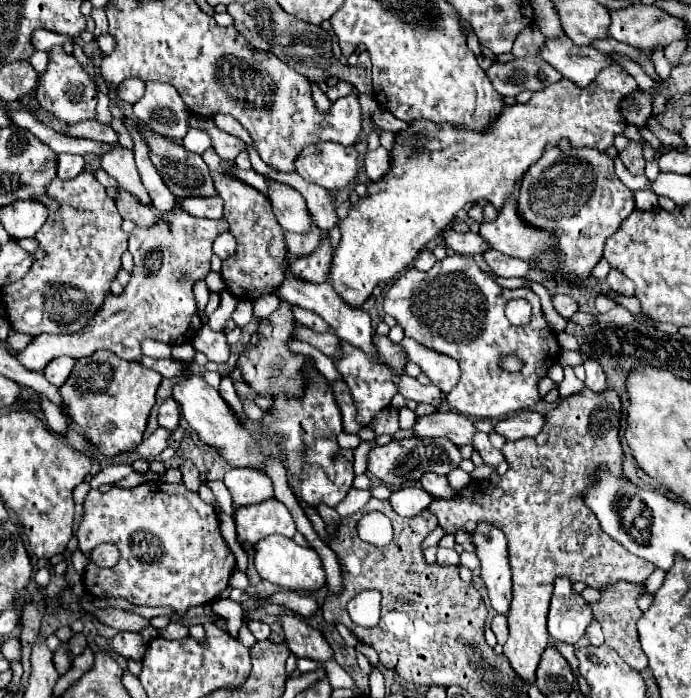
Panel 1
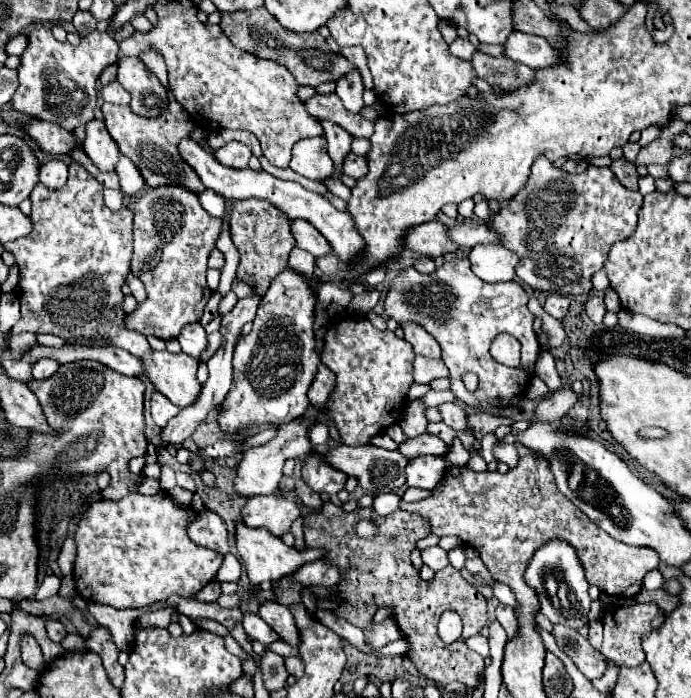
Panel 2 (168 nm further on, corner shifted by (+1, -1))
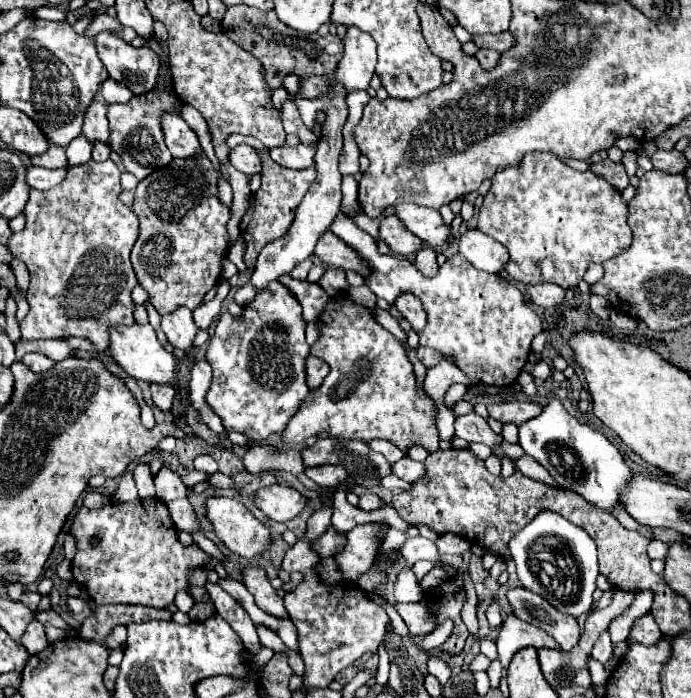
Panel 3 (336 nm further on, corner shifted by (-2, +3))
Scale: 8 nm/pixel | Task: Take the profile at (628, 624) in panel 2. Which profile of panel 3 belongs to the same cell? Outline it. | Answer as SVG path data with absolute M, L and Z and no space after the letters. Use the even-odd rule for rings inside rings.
M646 613L640 619L636 619L634 625L630 627L626 643L628 645L640 643L640 645L646 645L646 647L654 647L654 645L660 643L660 639L662 639L662 633L660 633L654 617L650 613Z

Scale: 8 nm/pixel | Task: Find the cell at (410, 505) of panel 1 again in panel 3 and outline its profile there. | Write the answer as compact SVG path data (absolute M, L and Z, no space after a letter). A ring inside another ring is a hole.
M366 493L366 495L362 495L362 497L360 497L360 503L358 503L358 507L364 509L364 511L374 511L374 509L380 509L380 507L384 507L384 505L386 505L386 501L384 501L380 495L376 495L376 493Z

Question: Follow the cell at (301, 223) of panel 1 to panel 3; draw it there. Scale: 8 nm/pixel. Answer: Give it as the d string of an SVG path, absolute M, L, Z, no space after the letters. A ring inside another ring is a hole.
M326 231L318 239L314 255L328 267L336 267L342 271L352 269L366 277L366 271L362 271L362 259L358 259L358 255L354 255L354 251L350 251L350 247L346 247L346 243L342 243L342 239L332 235L330 231Z

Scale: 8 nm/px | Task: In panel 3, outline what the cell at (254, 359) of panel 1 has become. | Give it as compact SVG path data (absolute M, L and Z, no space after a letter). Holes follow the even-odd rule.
M280 281L256 295L242 315L242 319L234 319L230 313L220 315L206 353L206 361L214 369L206 401L220 415L228 433L238 431L250 441L264 441L268 435L284 431L308 395L306 321L298 299Z

